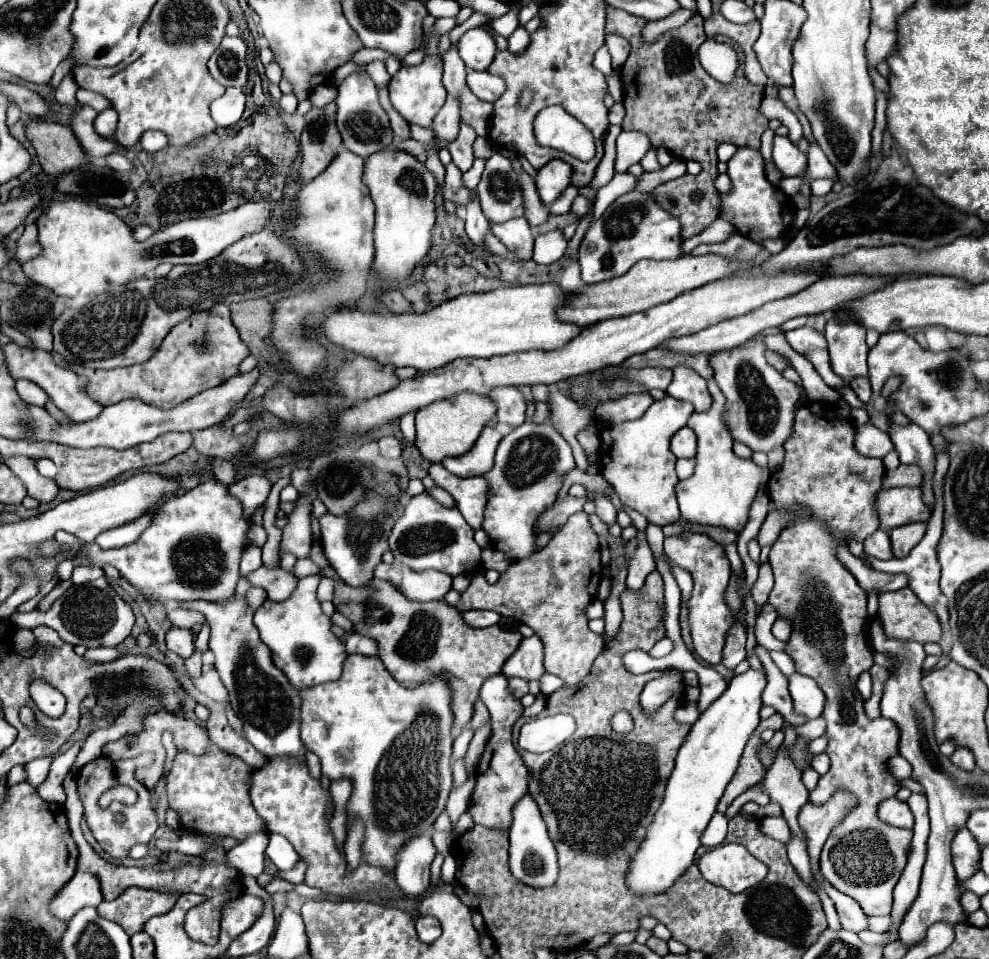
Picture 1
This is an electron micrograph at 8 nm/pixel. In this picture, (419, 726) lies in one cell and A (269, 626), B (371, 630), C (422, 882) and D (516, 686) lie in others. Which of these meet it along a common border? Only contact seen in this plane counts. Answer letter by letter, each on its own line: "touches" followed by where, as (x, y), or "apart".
A: touches (327, 682)
B: touches (418, 686)
C: touches (405, 845)
D: apart

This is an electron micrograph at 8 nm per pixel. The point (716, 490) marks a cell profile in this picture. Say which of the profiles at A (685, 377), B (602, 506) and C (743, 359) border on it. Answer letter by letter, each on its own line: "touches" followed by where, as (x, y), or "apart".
A: touches (711, 400)
B: apart
C: touches (723, 408)

